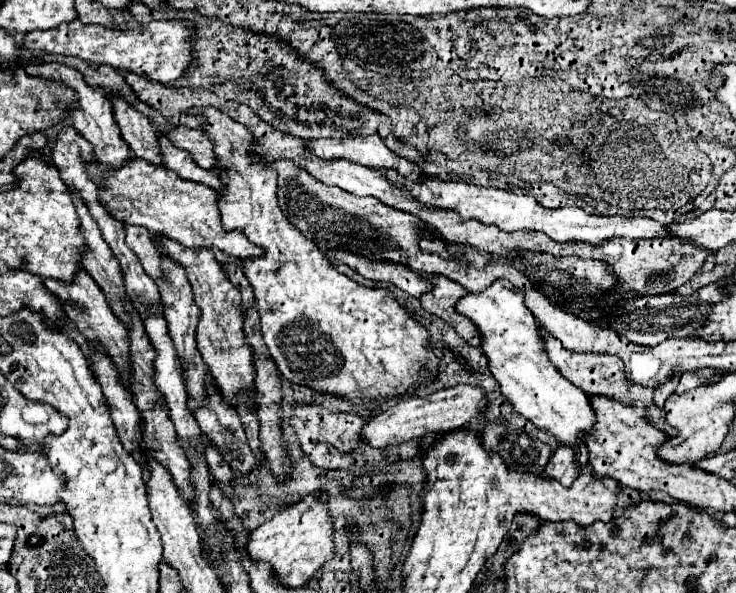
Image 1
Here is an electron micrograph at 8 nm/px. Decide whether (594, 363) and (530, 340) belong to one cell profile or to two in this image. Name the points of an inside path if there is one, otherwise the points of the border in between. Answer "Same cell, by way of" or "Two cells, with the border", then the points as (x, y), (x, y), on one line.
Two cells, with the border (542, 330), (542, 340), (545, 342), (546, 350), (554, 366), (557, 366), (562, 376), (570, 380), (574, 386), (582, 388), (589, 395)

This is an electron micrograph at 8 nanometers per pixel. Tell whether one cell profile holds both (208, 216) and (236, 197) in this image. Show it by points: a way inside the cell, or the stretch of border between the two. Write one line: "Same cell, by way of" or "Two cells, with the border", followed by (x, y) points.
Two cells, with the border (218, 191), (219, 213), (221, 214), (221, 223), (224, 230), (241, 230), (251, 243), (261, 246), (265, 250), (263, 256), (243, 261)

